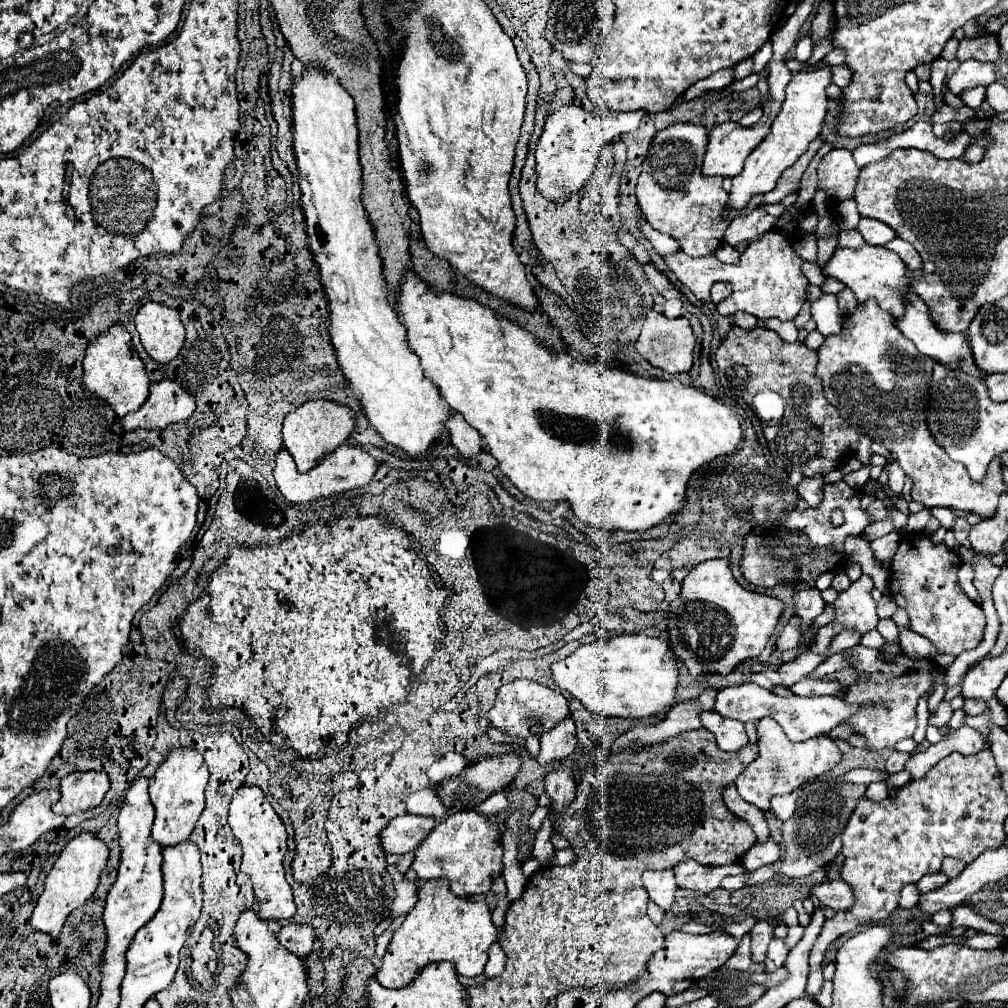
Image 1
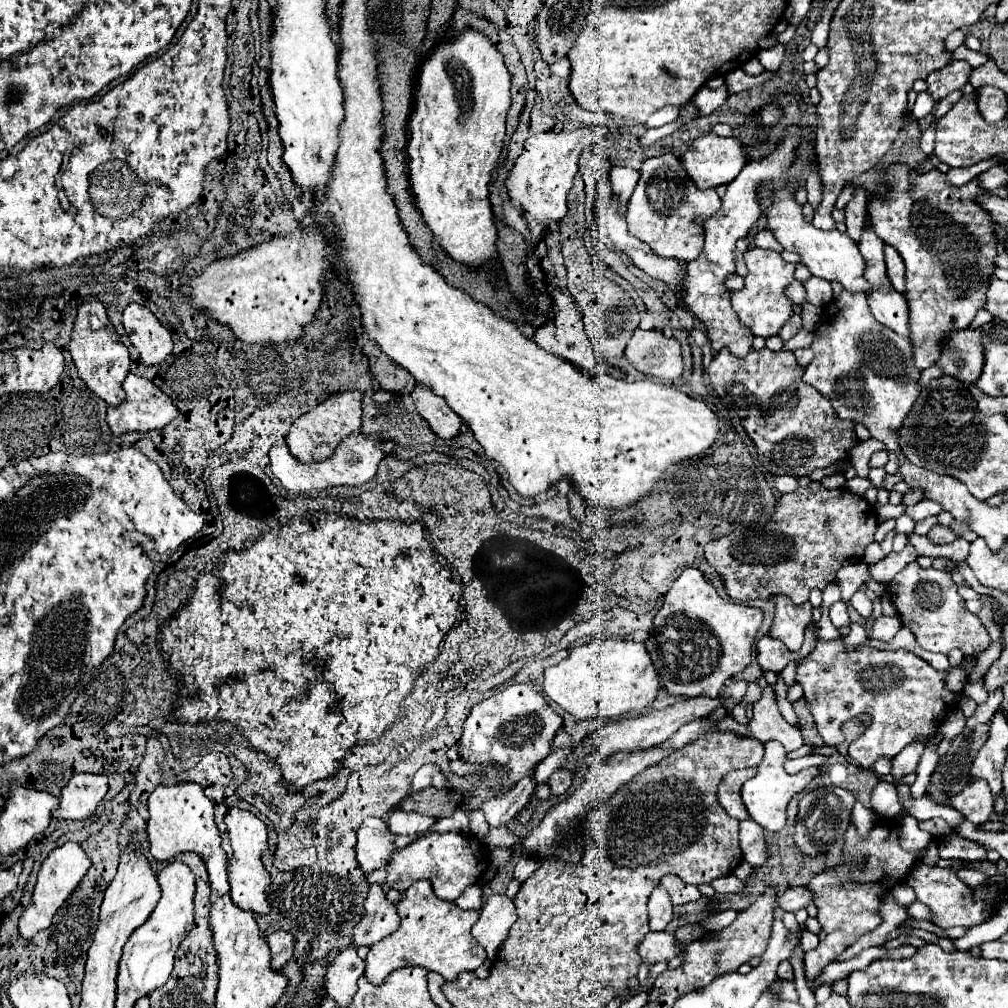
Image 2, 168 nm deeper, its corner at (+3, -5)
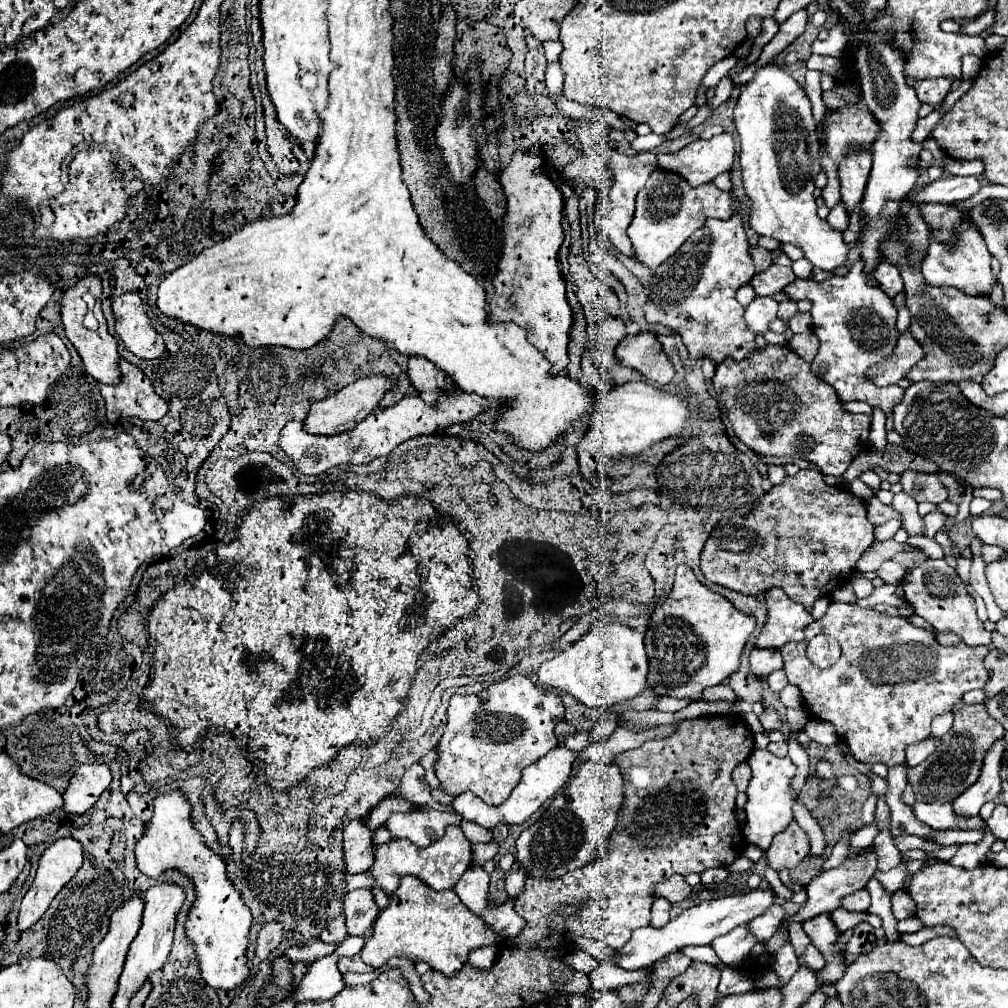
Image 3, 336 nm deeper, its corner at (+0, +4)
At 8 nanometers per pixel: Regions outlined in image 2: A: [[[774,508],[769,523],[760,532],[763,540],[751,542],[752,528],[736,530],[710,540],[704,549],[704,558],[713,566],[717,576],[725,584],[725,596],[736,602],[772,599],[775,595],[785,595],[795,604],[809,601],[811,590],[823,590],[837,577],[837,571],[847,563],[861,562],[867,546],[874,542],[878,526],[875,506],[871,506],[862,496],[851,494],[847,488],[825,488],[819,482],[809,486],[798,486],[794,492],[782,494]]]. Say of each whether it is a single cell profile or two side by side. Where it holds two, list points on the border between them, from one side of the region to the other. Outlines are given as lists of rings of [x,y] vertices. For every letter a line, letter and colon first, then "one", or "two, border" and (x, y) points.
A: one

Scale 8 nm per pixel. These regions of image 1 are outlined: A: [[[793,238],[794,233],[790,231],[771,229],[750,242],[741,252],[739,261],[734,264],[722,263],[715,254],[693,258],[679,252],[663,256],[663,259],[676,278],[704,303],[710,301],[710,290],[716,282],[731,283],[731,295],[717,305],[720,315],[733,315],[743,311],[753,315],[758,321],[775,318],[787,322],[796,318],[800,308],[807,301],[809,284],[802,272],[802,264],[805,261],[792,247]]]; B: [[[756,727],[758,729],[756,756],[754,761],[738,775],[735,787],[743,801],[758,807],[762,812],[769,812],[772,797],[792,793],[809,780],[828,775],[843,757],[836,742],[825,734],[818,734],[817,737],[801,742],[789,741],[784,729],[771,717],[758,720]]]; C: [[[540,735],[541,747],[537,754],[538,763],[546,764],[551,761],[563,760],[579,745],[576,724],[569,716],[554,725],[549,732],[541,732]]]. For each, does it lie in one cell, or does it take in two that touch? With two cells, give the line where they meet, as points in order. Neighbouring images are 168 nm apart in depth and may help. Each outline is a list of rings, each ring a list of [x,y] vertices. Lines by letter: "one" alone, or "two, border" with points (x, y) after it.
A: one
B: one
C: one

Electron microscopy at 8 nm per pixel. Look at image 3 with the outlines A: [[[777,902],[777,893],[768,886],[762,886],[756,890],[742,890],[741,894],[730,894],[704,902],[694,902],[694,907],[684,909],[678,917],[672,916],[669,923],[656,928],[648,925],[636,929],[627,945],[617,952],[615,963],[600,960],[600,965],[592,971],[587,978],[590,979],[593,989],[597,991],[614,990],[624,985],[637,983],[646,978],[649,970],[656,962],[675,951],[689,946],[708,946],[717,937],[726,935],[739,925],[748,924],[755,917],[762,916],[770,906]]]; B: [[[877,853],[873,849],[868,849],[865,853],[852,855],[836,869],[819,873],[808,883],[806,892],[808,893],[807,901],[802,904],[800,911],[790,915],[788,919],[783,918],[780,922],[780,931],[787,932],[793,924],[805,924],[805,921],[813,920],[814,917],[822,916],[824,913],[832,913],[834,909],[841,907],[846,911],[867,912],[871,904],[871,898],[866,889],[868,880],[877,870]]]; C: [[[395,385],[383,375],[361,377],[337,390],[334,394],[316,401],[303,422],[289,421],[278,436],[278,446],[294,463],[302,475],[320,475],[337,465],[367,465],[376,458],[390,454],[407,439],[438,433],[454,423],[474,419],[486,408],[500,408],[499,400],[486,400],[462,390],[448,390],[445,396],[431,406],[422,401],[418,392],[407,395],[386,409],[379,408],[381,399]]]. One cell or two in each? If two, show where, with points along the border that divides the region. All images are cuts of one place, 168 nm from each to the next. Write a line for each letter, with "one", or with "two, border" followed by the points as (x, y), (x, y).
A: two, border (616, 964), (627, 969), (645, 967), (648, 970)
B: two, border (865, 888), (858, 888), (847, 893), (838, 902), (839, 906)
C: two, border (378, 408), (370, 412), (351, 428), (329, 436), (306, 432), (302, 427), (303, 422)

